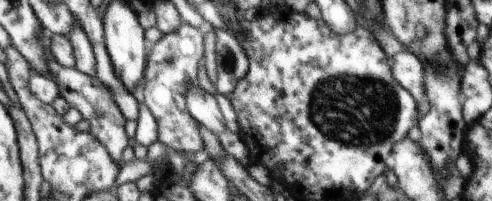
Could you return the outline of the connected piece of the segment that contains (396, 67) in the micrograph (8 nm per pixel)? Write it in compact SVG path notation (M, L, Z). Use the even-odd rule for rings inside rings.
M398 52L389 58L390 71L394 79L398 81L415 100L421 101L426 98L424 93L424 66L421 60L413 53Z

